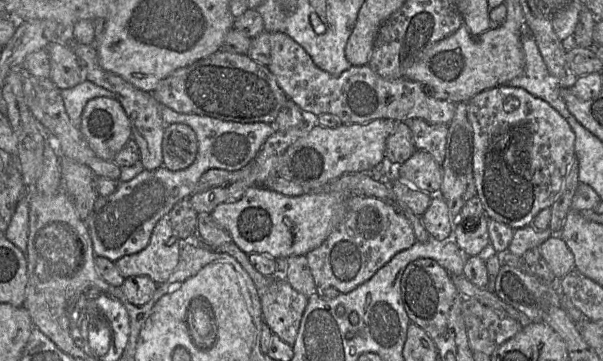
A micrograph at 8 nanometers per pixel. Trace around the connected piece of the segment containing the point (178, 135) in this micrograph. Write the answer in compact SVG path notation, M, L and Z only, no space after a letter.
M186 124L165 126L162 135L162 165L171 171L190 166L197 155L198 142L195 132Z

